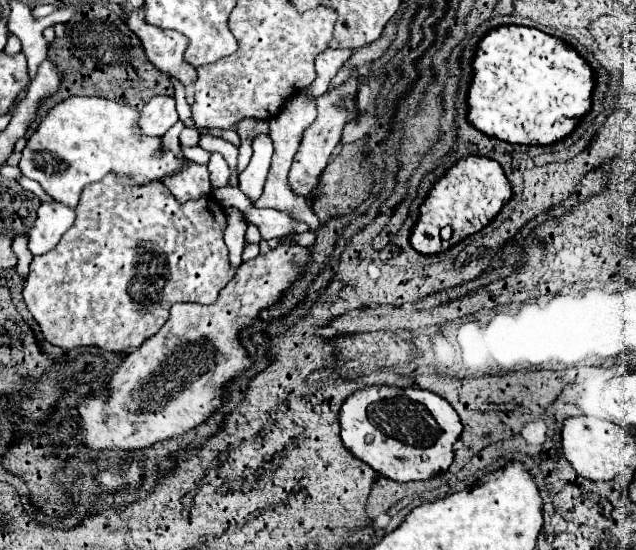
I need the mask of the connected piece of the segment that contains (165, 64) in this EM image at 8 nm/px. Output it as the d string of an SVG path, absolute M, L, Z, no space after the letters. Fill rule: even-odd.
M142 9L134 11L128 19L128 27L138 35L146 57L150 63L166 75L180 79L184 85L192 85L196 79L196 69L182 63L182 51L186 49L186 37L178 31L166 31L152 27L144 21Z

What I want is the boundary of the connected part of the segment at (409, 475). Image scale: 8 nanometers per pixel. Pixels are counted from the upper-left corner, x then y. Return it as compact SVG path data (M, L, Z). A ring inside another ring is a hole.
M364 387L352 393L338 411L340 439L360 461L392 481L420 481L444 473L454 459L452 445L462 433L458 413L436 393L418 387ZM394 455L410 455L410 463L394 463Z

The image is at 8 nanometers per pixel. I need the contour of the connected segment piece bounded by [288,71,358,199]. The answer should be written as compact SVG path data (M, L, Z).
M352 71L350 79L348 79L342 87L338 87L338 89L334 89L334 91L324 93L322 97L318 97L318 117L316 117L316 121L312 123L312 127L306 129L306 135L304 135L304 139L302 139L302 143L300 143L300 149L298 149L298 155L294 155L294 163L292 163L290 173L288 173L288 185L290 185L290 189L292 189L296 195L300 195L300 197L316 199L316 197L320 195L320 189L318 189L318 187L320 187L320 175L322 175L322 171L326 169L328 159L330 159L334 147L340 143L342 129L344 129L344 125L346 125L346 121L348 121L346 111L338 109L336 105L338 105L346 95L354 95L354 93L356 93L356 77L358 77L358 71Z

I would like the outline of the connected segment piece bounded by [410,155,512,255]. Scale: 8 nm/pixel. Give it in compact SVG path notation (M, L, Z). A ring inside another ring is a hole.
M474 155L466 157L466 159L458 161L432 187L430 195L426 197L426 201L420 207L420 217L410 235L410 243L422 255L436 255L436 253L448 251L456 243L464 241L466 237L470 237L470 235L478 233L482 227L486 227L510 199L512 199L512 185L498 163L494 163L492 159L482 159L482 157L474 157ZM446 225L450 225L454 231L450 241L440 239L440 229Z

